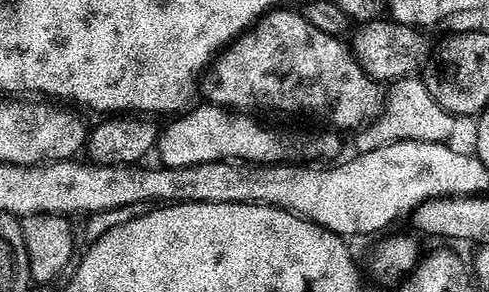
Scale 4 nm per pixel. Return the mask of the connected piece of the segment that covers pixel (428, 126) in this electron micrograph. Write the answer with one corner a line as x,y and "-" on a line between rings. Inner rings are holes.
410,77
392,84
381,117
368,128
367,134
374,139
372,142
378,147
403,141
449,143
457,131
457,122
459,122
458,116
441,103
434,88
432,91
421,77

